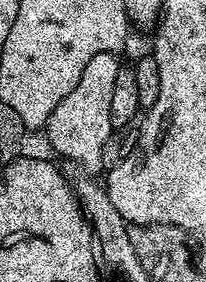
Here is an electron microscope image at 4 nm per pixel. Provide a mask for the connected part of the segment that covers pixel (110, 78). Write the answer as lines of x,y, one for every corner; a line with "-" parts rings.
117,53
92,56
76,88
56,104
44,127
44,135
51,148
60,157
86,170
103,169
104,144
108,144
108,136
116,130
112,124
112,84
116,84
116,72
120,69
118,57

